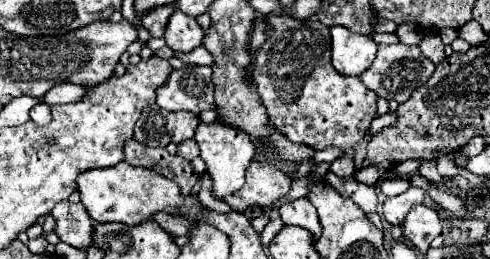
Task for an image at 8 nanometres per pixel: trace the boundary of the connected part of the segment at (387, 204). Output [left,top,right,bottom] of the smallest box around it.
[383,188,425,224]

